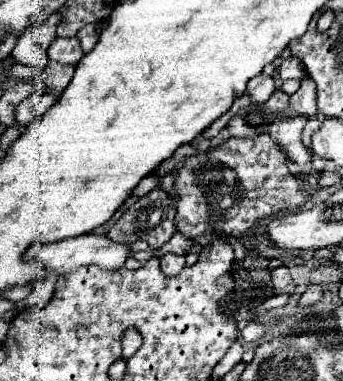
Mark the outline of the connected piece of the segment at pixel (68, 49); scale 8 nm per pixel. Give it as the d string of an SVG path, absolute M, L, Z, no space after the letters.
M56 38L48 50L48 58L60 64L76 64L82 56L78 38Z

